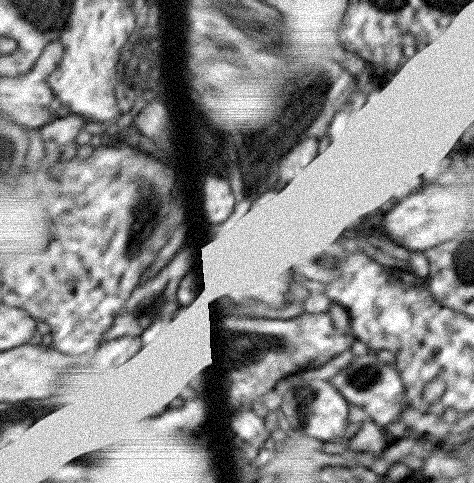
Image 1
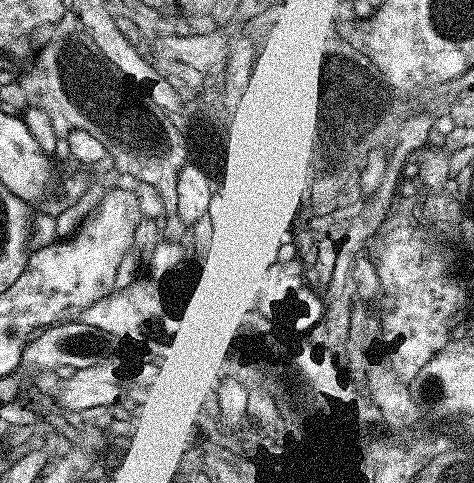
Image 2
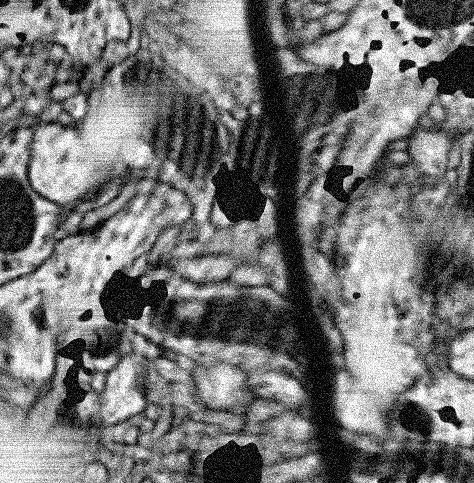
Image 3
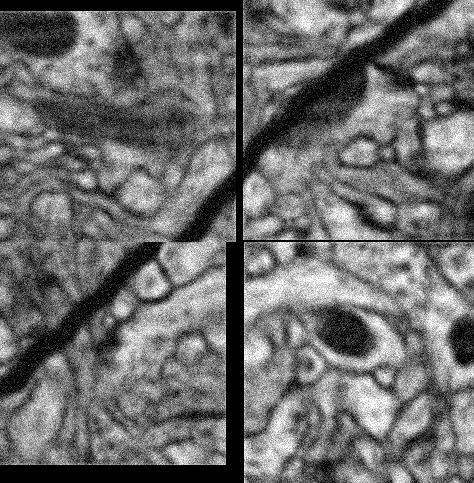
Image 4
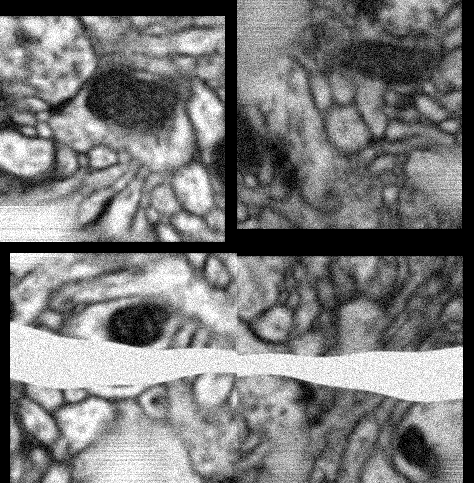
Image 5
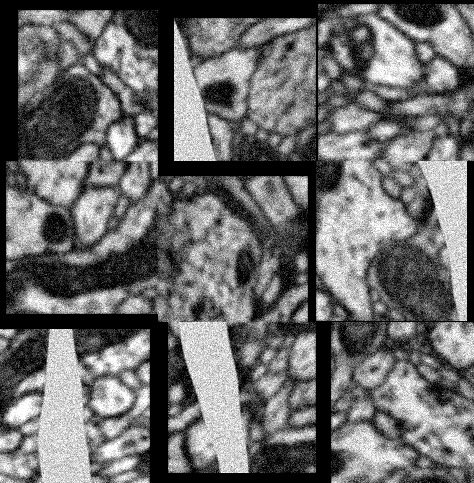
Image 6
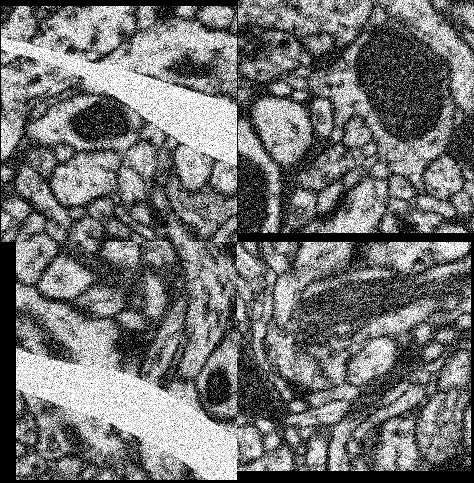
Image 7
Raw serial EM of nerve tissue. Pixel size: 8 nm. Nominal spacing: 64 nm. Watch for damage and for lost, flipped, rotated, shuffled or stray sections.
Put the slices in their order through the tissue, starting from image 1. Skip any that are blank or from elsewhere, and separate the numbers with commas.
1, 6, 3, 2, 7, 4, 5

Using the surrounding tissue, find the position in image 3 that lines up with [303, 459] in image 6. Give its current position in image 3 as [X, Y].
[184, 313]

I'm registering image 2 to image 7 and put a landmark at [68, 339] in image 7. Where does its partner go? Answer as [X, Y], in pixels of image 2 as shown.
[300, 371]

